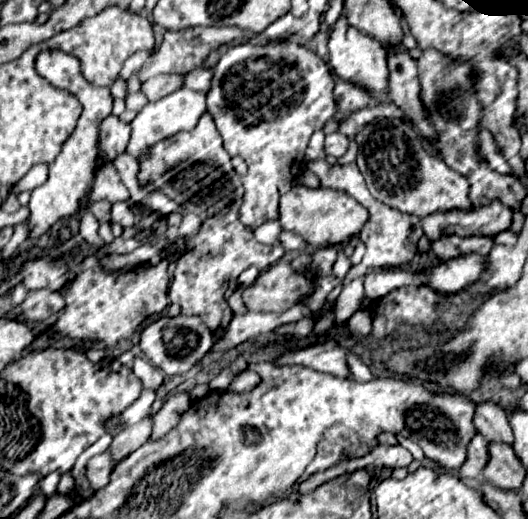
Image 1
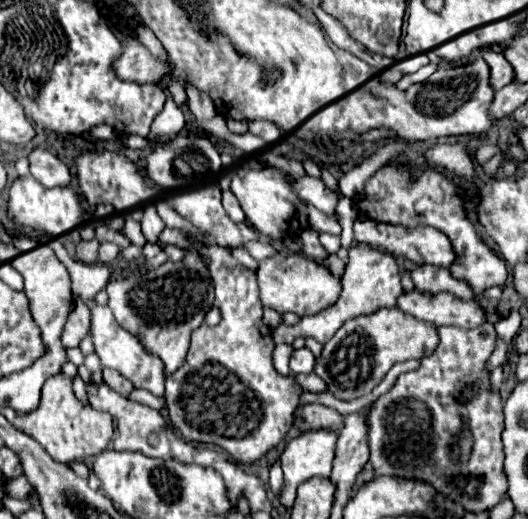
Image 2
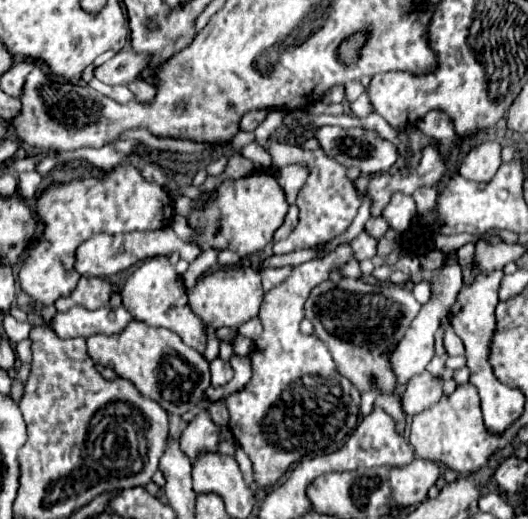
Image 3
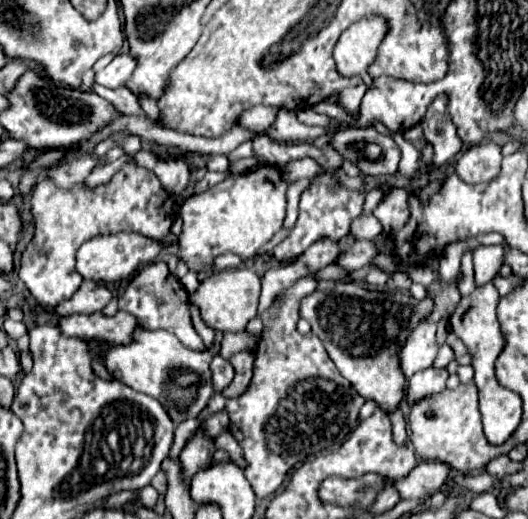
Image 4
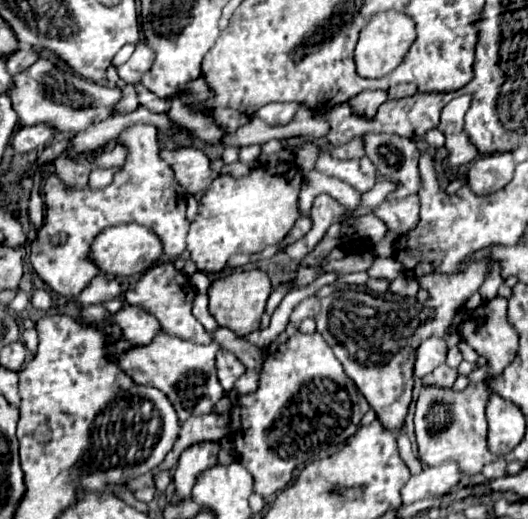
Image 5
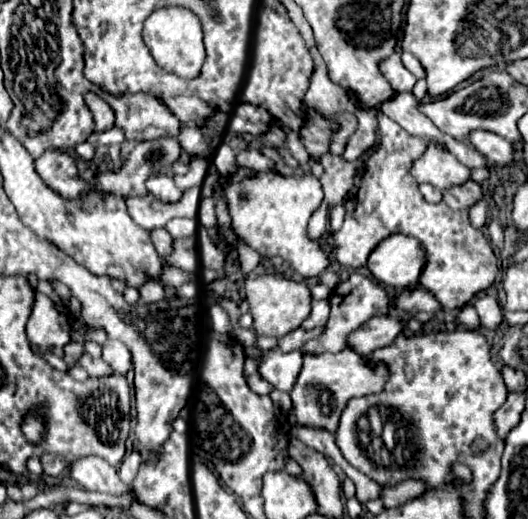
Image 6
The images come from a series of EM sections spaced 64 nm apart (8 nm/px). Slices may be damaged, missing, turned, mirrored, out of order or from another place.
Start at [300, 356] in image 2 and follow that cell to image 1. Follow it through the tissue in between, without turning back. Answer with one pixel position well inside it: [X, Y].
[335, 144]

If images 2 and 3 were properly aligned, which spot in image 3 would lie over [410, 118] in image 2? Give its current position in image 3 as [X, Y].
[112, 127]

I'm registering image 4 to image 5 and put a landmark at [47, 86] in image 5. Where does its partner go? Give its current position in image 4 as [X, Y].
[29, 99]

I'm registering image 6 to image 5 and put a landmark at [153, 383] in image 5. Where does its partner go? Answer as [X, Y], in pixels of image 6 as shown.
[365, 389]

